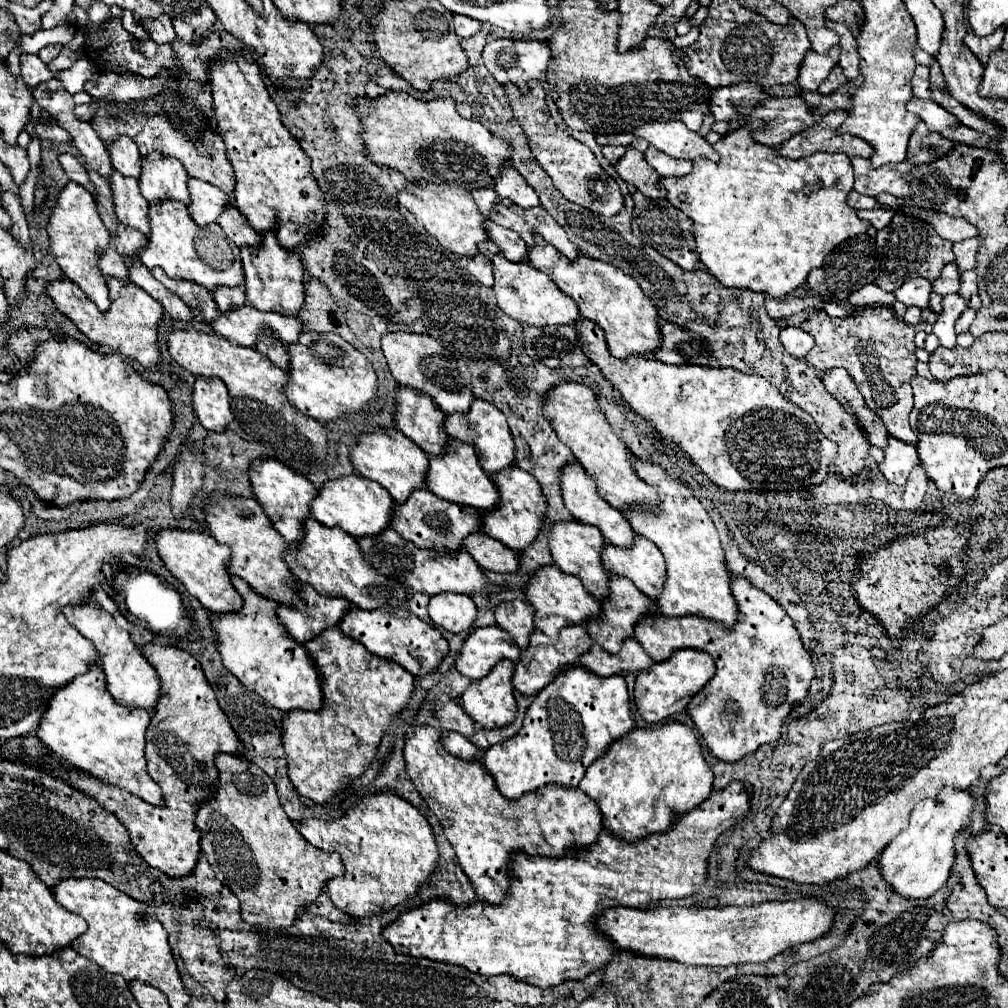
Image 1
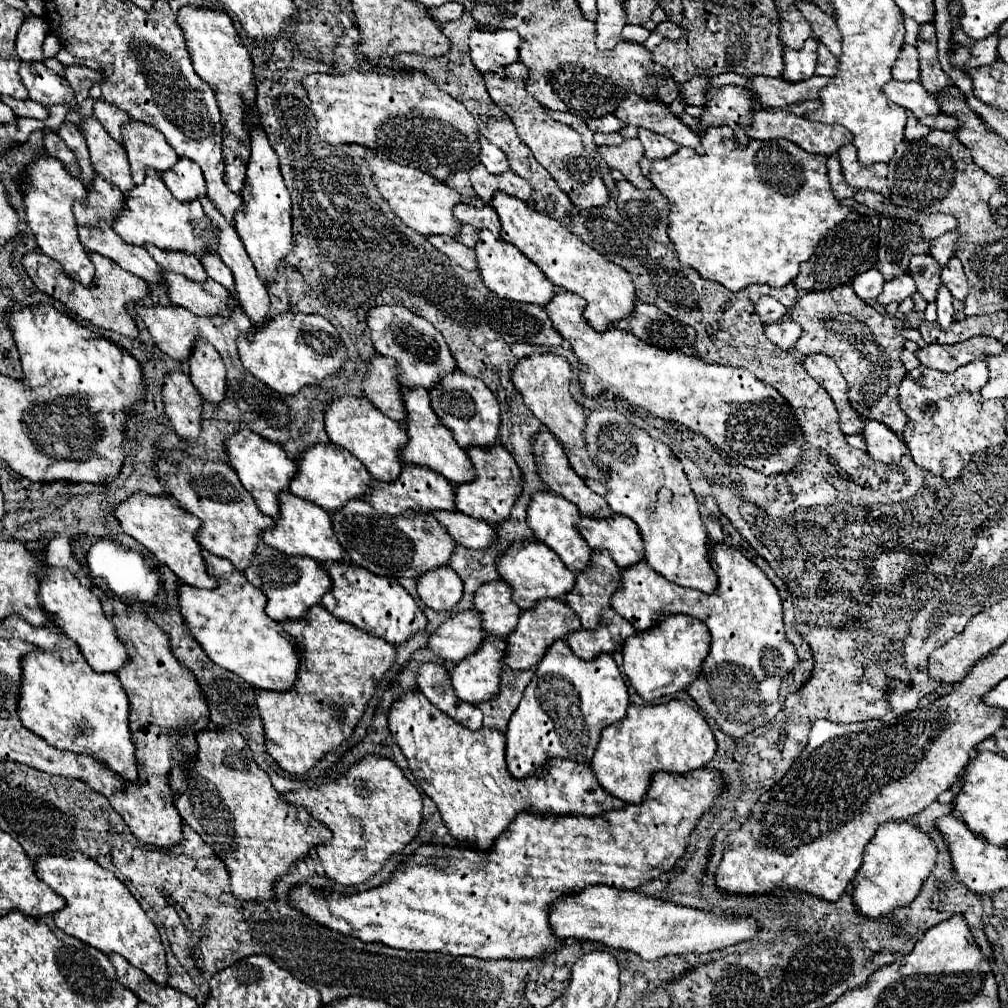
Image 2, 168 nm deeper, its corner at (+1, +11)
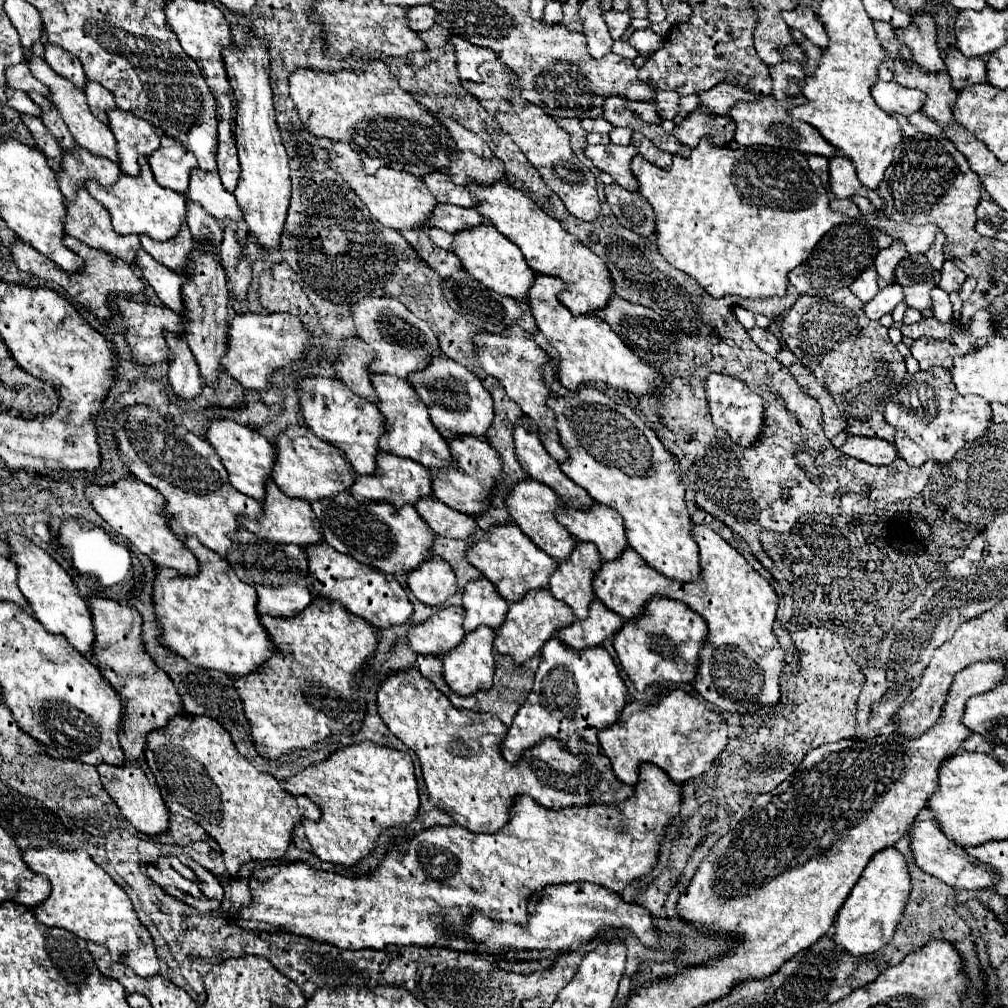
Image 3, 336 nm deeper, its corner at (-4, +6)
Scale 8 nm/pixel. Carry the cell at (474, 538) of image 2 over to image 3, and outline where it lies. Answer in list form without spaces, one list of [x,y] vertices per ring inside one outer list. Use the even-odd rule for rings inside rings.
[[[425,498],[425,502],[417,502],[417,512],[421,518],[429,522],[429,526],[443,538],[455,538],[465,540],[471,534],[475,534],[477,524],[467,514],[461,514],[457,510],[451,510],[437,498]]]

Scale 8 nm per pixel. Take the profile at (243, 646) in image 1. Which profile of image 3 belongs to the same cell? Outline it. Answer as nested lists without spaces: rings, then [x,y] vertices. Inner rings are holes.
[[[191,536],[183,542],[197,556],[199,574],[191,578],[181,576],[171,568],[157,568],[153,598],[161,628],[165,626],[165,636],[161,634],[163,644],[187,646],[177,654],[195,666],[221,670],[229,676],[249,676],[259,672],[261,666],[277,654],[277,646],[259,620],[257,592],[233,574],[227,560],[207,546],[201,546],[197,538]]]

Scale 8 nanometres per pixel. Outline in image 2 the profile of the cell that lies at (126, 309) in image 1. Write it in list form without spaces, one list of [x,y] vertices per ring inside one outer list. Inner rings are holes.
[[[28,253],[22,257],[22,267],[26,269],[28,277],[36,283],[36,287],[48,295],[52,295],[54,299],[62,301],[68,309],[72,309],[74,313],[78,313],[80,317],[92,321],[96,327],[102,329],[112,329],[116,333],[128,335],[128,337],[136,337],[138,329],[134,319],[130,317],[126,305],[144,299],[148,295],[148,283],[142,281],[140,277],[120,269],[114,261],[108,261],[108,257],[100,255],[100,253],[90,253],[90,261],[96,267],[96,275],[94,275],[94,285],[92,287],[84,287],[80,281],[70,279],[62,267],[58,265],[58,261],[46,257],[44,253]]]

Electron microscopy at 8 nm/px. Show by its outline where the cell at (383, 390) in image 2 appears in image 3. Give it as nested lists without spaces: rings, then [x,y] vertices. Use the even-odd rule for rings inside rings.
[[[359,338],[347,340],[339,348],[339,360],[335,366],[337,376],[353,390],[359,394],[363,400],[369,400],[377,404],[377,392],[371,386],[371,370],[369,364],[375,360],[375,352],[371,346],[361,342]]]

